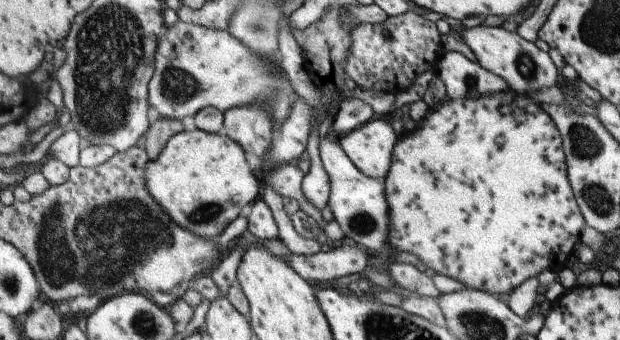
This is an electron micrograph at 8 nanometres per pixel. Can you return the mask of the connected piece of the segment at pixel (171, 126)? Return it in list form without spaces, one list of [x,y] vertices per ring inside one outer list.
[[[157,111],[151,116],[150,131],[145,135],[142,147],[147,151],[149,160],[154,160],[166,148],[167,142],[178,133],[185,131],[183,121],[165,117]]]

